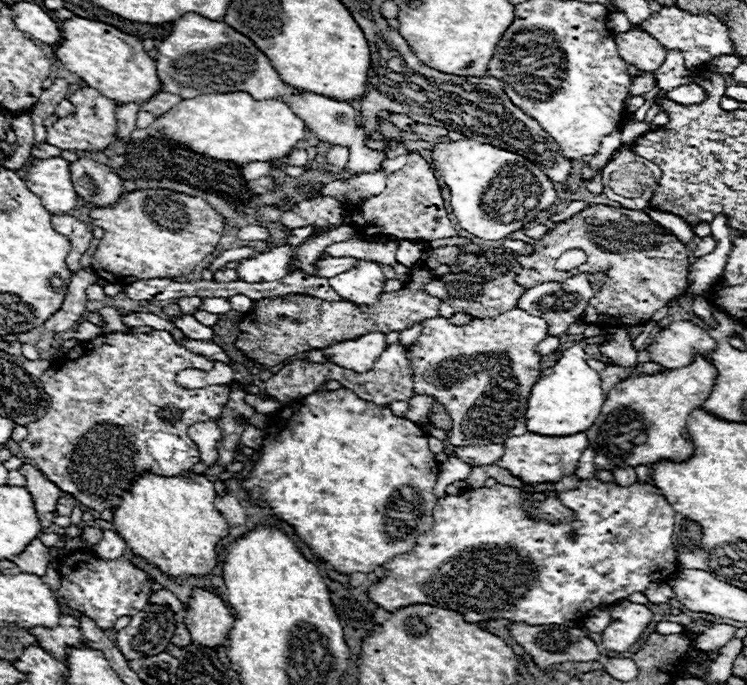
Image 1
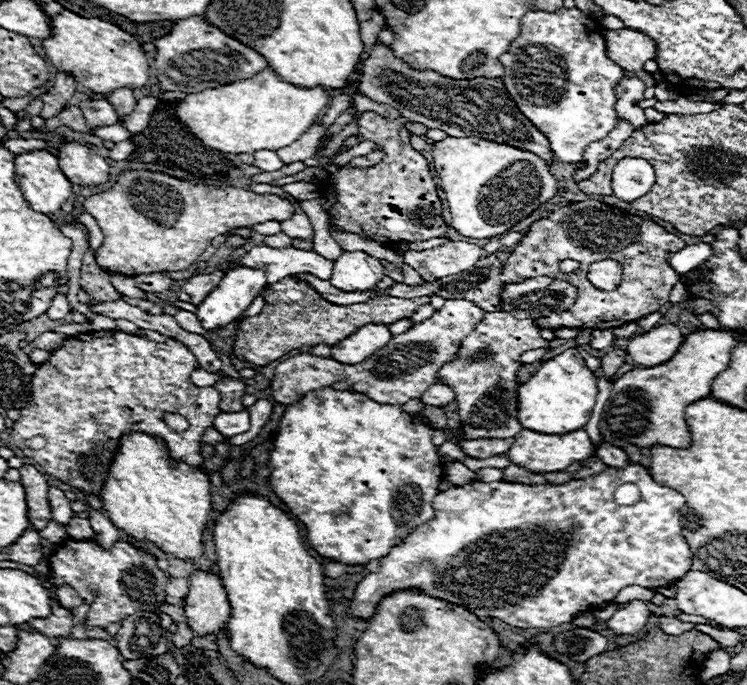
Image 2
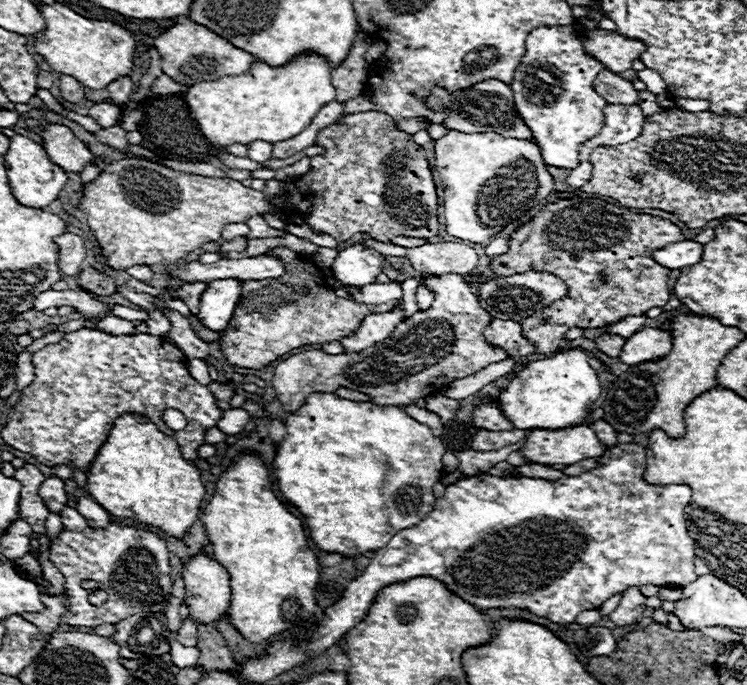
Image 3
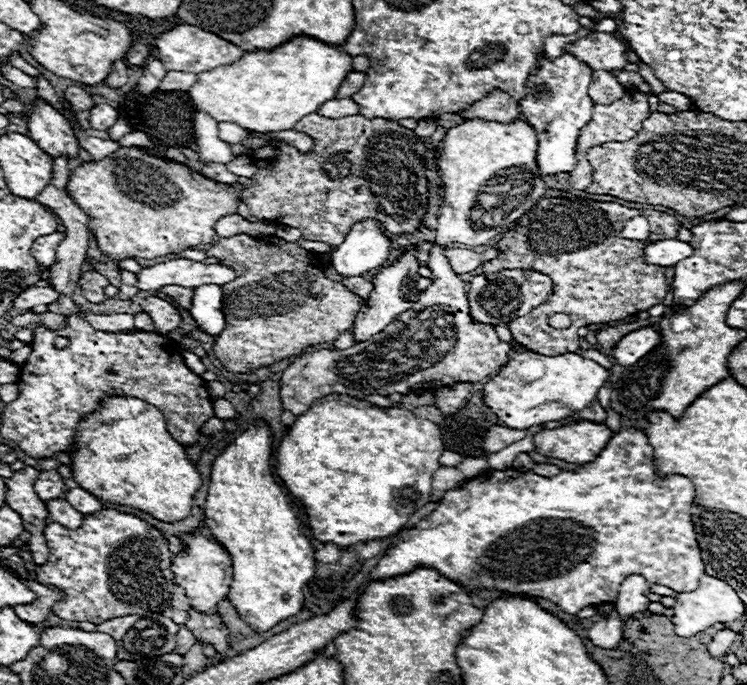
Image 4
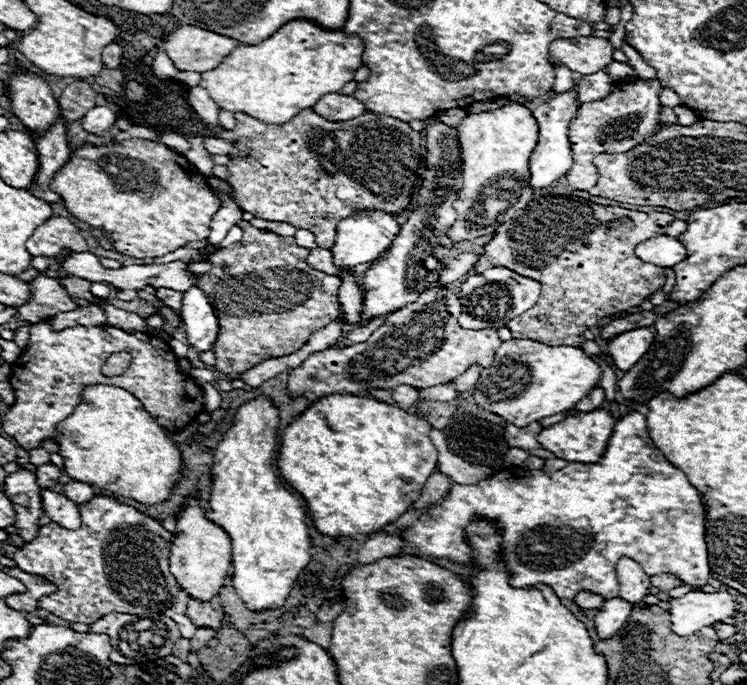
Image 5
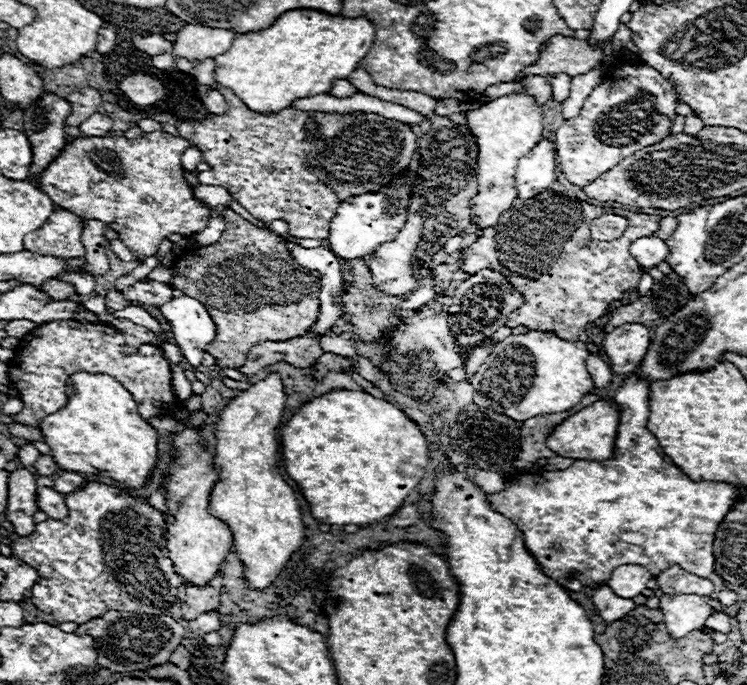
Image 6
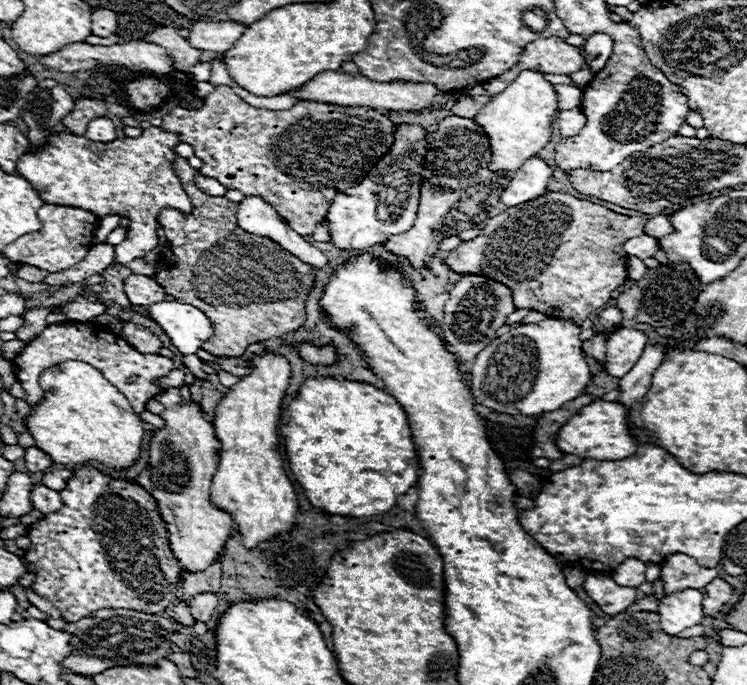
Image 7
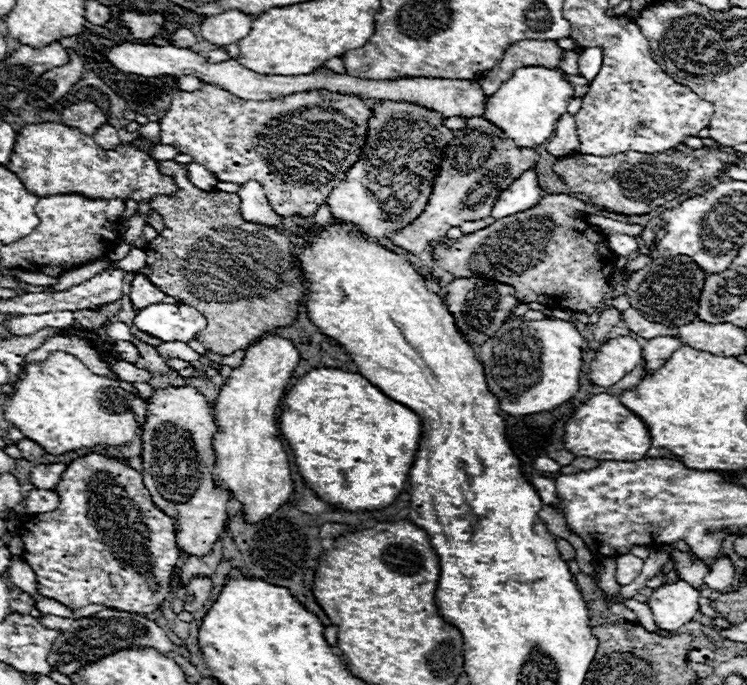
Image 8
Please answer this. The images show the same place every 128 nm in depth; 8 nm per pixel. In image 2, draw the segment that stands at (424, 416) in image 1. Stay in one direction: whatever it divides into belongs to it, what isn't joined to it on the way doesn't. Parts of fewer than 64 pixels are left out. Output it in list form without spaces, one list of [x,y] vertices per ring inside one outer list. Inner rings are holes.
[[[434,384],[434,386],[430,386],[430,388],[424,392],[422,402],[424,402],[424,404],[434,404],[434,406],[444,406],[444,404],[452,402],[454,396],[456,396],[456,394],[454,394],[454,390],[452,390],[450,386],[446,386],[446,384]]]

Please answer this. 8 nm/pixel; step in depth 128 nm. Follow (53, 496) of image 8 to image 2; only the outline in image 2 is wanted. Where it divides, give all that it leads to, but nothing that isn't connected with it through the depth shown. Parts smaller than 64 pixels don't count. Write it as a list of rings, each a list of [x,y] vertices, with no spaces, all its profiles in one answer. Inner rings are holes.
[[[80,516],[70,518],[70,522],[66,524],[66,532],[70,538],[76,538],[76,540],[94,540],[94,530],[90,528],[90,522]]]

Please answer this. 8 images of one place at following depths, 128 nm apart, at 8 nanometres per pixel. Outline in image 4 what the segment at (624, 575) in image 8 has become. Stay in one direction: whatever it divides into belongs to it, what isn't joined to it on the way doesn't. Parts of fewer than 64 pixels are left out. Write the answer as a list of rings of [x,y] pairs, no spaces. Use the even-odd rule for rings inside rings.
[[[630,574],[620,584],[620,594],[614,602],[616,610],[628,618],[636,612],[644,612],[648,604],[648,594],[650,594],[650,584],[640,574]]]

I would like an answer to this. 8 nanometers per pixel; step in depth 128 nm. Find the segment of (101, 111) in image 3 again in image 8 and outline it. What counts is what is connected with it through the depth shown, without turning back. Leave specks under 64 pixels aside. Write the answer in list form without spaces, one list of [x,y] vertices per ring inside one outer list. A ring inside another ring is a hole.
[[[110,124],[100,126],[92,138],[94,138],[94,140],[96,140],[96,144],[98,144],[98,146],[102,146],[104,150],[114,150],[116,146],[120,146],[120,144],[122,144],[122,142],[120,142],[120,138],[118,138],[118,130],[116,130],[114,126],[110,126]]]

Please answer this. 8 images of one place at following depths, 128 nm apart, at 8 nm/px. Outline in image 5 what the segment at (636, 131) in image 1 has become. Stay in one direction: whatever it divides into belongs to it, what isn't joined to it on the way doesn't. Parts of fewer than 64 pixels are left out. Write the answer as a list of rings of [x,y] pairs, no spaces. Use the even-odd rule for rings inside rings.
[[[594,72],[588,76],[582,76],[578,80],[578,100],[580,102],[592,102],[592,100],[600,100],[604,96],[608,96],[608,92],[612,90],[612,78],[606,72]]]

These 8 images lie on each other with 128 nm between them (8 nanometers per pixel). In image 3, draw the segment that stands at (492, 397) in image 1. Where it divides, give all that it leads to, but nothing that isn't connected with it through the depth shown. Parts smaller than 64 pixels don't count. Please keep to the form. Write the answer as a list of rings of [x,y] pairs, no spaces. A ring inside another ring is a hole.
[[[492,320],[484,328],[484,338],[494,346],[504,346],[510,356],[528,356],[534,352],[534,346],[522,336],[520,324],[514,320]],[[496,402],[478,404],[472,420],[482,430],[512,430],[512,424],[504,418],[504,414],[500,414],[500,408],[496,406]]]

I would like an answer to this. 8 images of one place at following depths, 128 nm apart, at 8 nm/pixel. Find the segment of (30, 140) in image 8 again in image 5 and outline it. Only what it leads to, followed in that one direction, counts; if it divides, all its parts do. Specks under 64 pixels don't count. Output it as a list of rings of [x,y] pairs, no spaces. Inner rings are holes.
[[[142,138],[124,140],[124,142],[118,142],[118,144],[106,142],[106,144],[100,144],[100,146],[86,144],[86,146],[78,148],[78,150],[70,156],[70,160],[62,166],[62,170],[56,172],[56,176],[54,176],[52,182],[50,182],[50,190],[56,192],[56,194],[62,198],[64,208],[66,208],[72,216],[76,216],[78,220],[90,224],[92,228],[104,228],[108,234],[112,234],[110,240],[112,240],[114,250],[118,250],[118,252],[122,252],[122,254],[126,254],[126,256],[132,256],[132,258],[158,258],[158,256],[164,256],[164,254],[168,254],[168,252],[174,252],[174,250],[182,248],[182,246],[188,244],[188,242],[206,240],[206,238],[208,238],[208,232],[210,232],[212,214],[220,208],[220,202],[218,202],[218,198],[210,192],[210,188],[208,188],[204,176],[202,176],[182,154],[178,154],[174,148],[170,148],[170,146],[166,146],[166,144],[156,144],[156,142],[152,142],[152,140],[142,140]]]

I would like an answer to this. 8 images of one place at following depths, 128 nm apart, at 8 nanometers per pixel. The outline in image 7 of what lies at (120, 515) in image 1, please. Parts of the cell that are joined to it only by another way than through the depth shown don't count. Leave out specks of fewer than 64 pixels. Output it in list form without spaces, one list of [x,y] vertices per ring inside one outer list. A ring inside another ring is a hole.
[[[66,360],[40,374],[44,400],[32,406],[24,426],[36,440],[36,448],[44,450],[58,464],[102,462],[110,468],[128,468],[140,456],[144,422],[132,410],[126,396],[112,386],[98,370],[86,362]]]

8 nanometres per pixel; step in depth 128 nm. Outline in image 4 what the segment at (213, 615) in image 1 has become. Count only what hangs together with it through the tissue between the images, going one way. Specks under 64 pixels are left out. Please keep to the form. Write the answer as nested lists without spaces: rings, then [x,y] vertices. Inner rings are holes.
[[[200,530],[182,538],[184,548],[172,558],[174,582],[184,588],[184,594],[190,598],[194,610],[216,610],[218,602],[228,594],[232,582],[232,558],[226,548],[212,536],[204,536]]]

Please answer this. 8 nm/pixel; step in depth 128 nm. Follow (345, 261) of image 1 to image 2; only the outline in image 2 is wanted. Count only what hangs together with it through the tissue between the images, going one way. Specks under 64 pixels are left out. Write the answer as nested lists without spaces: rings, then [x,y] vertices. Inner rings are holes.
[[[256,246],[246,256],[236,258],[234,266],[218,264],[216,270],[228,272],[238,266],[264,270],[270,284],[278,282],[286,276],[294,276],[294,274],[312,274],[320,280],[330,280],[332,270],[334,270],[334,262],[322,258],[320,254],[316,254],[312,250],[268,248],[268,246]]]

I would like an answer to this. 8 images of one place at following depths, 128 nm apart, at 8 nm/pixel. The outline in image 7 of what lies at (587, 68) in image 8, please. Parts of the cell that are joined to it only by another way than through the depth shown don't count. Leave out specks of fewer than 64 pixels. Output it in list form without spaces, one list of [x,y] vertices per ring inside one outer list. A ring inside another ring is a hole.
[[[594,34],[584,42],[584,52],[586,52],[586,66],[590,72],[600,72],[606,66],[608,56],[612,54],[612,40],[606,38],[604,34]]]

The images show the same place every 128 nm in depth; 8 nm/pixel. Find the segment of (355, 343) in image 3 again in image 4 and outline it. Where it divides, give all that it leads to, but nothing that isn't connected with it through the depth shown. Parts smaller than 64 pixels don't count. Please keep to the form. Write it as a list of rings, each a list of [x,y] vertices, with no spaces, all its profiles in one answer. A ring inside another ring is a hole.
[[[410,244],[410,246],[406,246],[402,256],[392,266],[386,266],[374,274],[374,278],[372,278],[374,290],[366,298],[366,304],[360,306],[360,312],[356,314],[356,322],[354,322],[354,330],[352,330],[356,342],[368,340],[368,338],[372,338],[372,334],[378,334],[380,330],[384,330],[384,326],[388,326],[388,322],[392,322],[392,318],[396,314],[402,314],[418,300],[418,294],[420,294],[420,290],[416,288],[416,280],[420,278],[418,268],[420,268],[420,262],[416,256],[416,244]]]

